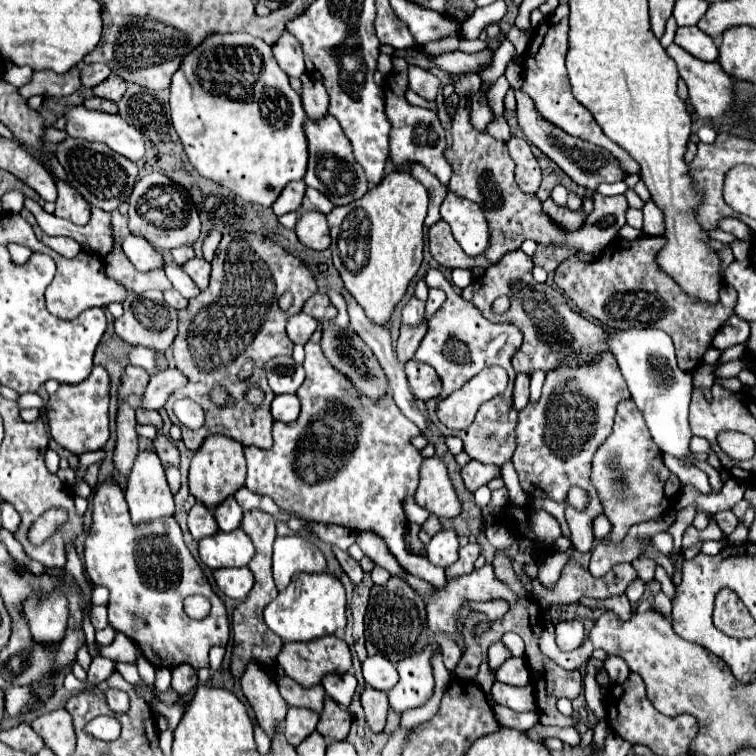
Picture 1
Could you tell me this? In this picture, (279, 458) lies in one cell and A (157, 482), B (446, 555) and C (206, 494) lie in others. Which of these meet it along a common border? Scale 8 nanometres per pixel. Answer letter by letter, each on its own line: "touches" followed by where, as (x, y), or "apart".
A: apart
B: touches (434, 563)
C: touches (246, 464)

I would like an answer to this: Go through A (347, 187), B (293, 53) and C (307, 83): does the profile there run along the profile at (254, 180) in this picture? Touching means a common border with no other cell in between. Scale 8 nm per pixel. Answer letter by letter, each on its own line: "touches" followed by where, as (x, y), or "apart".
A: touches (307, 147)
B: touches (278, 62)
C: touches (302, 105)

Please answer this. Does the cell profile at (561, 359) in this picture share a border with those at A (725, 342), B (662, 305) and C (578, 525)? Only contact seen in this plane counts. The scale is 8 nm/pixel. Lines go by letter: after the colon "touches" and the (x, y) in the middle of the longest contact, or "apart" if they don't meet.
A: apart
B: touches (599, 322)
C: touches (578, 365)

